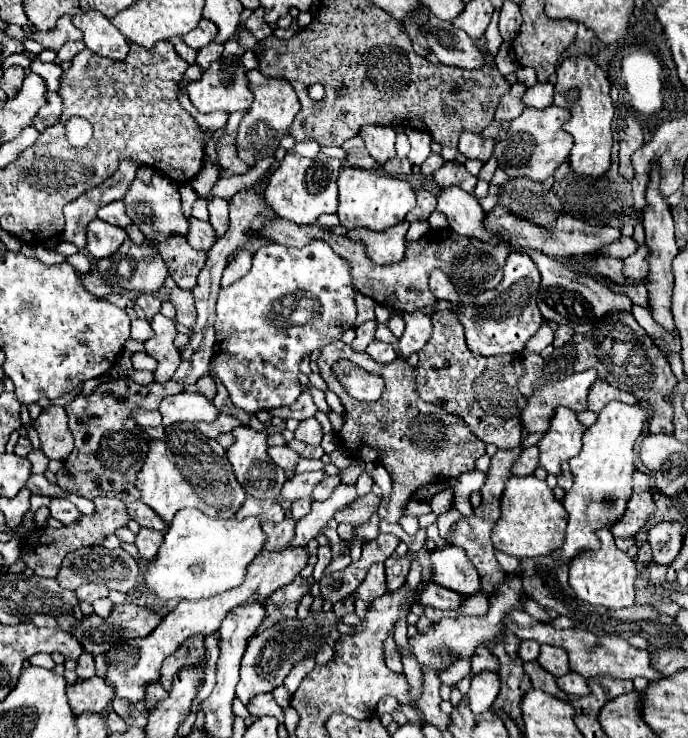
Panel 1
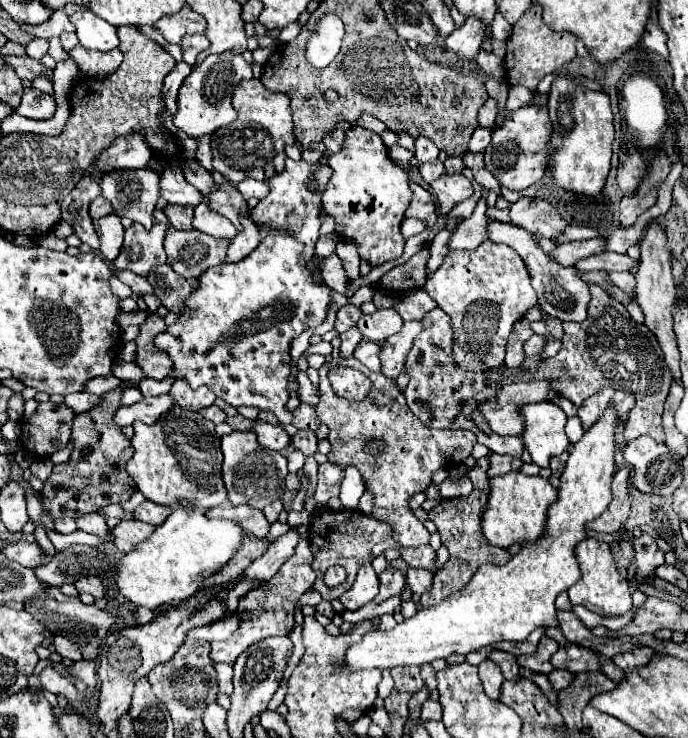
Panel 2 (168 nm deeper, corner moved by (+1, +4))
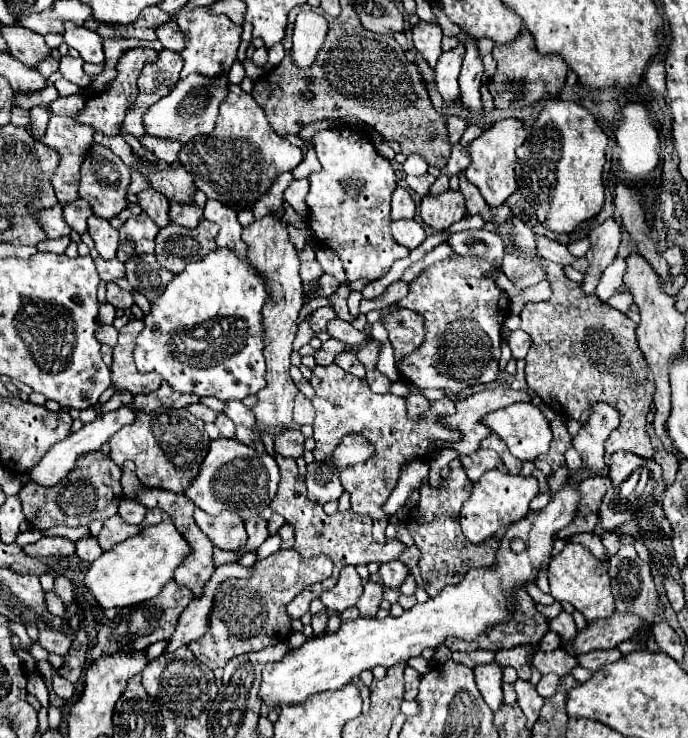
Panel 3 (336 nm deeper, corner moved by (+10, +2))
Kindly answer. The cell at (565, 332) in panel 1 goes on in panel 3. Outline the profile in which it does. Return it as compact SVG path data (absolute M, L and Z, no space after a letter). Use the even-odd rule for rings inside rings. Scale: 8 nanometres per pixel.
M516 329L516 331L512 331L512 335L510 335L510 339L508 339L508 345L510 345L512 355L514 355L516 359L524 359L524 357L526 357L526 351L528 351L530 345L532 345L532 337L530 337L526 331Z

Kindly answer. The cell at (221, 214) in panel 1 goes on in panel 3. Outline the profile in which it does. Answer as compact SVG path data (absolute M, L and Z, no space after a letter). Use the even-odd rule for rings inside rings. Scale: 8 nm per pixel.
M196 191L192 203L188 203L188 205L170 201L170 219L182 227L196 227L198 221L202 219L204 203L206 203L206 195L202 191Z

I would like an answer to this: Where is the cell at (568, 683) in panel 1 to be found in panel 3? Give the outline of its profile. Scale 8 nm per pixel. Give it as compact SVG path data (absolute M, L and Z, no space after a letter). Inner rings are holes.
M548 673L548 675L542 675L542 679L538 681L536 685L536 691L542 695L542 697L550 697L556 693L556 687L560 683L560 677L554 675L554 673Z

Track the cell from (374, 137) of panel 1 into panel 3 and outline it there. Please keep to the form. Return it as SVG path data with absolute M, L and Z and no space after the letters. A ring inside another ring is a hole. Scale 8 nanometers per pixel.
M348 127L316 133L314 149L322 171L308 177L310 193L306 205L310 209L308 225L312 233L322 245L338 253L350 281L384 277L394 261L410 253L390 233L390 199L396 189L396 175L390 161L378 155L368 137Z

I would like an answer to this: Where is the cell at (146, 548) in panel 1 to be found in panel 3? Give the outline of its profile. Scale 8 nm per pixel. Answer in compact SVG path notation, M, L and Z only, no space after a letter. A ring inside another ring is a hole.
M114 515L114 517L110 517L110 519L104 521L104 527L102 527L100 535L98 535L98 543L100 543L100 547L104 551L108 551L116 543L120 543L120 541L124 541L128 537L138 535L138 531L140 531L138 525L130 525L126 521L122 521L118 515Z

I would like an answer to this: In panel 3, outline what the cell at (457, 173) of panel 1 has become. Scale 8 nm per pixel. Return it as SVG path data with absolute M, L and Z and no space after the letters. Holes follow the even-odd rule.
M444 191L440 195L424 195L420 203L420 217L426 225L436 231L450 227L454 221L460 221L466 213L466 199L462 191Z

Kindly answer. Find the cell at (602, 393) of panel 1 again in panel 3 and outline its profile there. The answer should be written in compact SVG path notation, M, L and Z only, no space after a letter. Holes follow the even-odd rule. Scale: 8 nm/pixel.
M600 401L590 407L588 421L580 427L578 435L572 437L572 445L590 469L600 471L604 467L604 441L618 427L618 423L618 409L610 403Z

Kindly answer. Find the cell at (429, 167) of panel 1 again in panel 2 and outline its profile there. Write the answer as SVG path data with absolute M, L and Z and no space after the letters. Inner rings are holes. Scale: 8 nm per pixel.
M437 159L437 161L433 161L433 163L419 165L419 173L421 173L421 177L423 177L427 183L431 183L431 181L439 179L439 177L445 173L445 167L443 167L443 163Z

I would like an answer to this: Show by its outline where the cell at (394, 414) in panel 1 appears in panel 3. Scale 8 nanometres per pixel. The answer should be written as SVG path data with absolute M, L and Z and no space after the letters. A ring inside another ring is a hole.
M336 363L332 365L316 365L312 369L312 379L310 379L312 387L314 387L314 399L312 405L316 409L316 419L314 419L314 441L316 441L316 449L314 449L314 457L318 461L326 461L332 457L334 449L338 447L340 439L348 433L362 433L374 447L376 453L372 459L358 463L354 467L346 467L340 469L340 479L344 485L344 491L350 493L350 501L352 501L352 509L360 515L368 515L374 521L374 541L376 543L386 543L386 527L388 527L388 519L384 519L384 503L388 501L390 493L394 491L402 469L414 461L414 459L430 459L436 453L436 441L444 441L444 443L460 443L462 435L460 431L448 429L448 427L440 427L438 425L438 417L444 417L448 413L454 413L454 403L450 399L442 399L442 401L432 401L430 403L430 415L426 415L426 419L422 419L422 423L410 423L410 419L406 419L406 411L404 411L404 399L396 397L396 395L376 395L370 391L366 379L354 377L346 371L342 371L342 367L338 367Z

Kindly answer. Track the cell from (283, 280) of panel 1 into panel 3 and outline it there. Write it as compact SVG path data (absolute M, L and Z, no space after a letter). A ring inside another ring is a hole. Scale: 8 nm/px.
M232 249L210 251L202 261L188 263L166 291L152 303L144 329L136 339L134 361L140 371L160 373L172 389L242 401L266 387L262 309L272 301L264 277Z

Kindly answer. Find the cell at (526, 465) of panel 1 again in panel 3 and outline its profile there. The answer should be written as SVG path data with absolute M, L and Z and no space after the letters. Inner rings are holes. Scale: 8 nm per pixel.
M478 449L478 451L474 451L474 455L460 457L460 461L472 483L476 483L486 471L496 469L502 463L502 459L496 455L496 451L490 451L490 449Z

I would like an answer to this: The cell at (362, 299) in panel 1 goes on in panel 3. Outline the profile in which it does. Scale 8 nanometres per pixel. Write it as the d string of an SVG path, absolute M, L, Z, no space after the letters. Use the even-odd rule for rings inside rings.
M320 307L320 309L316 309L316 311L312 313L310 325L312 325L314 333L326 333L326 331L328 331L328 323L330 323L332 319L336 319L336 317L338 317L338 315L336 315L336 311L334 311L332 307Z

